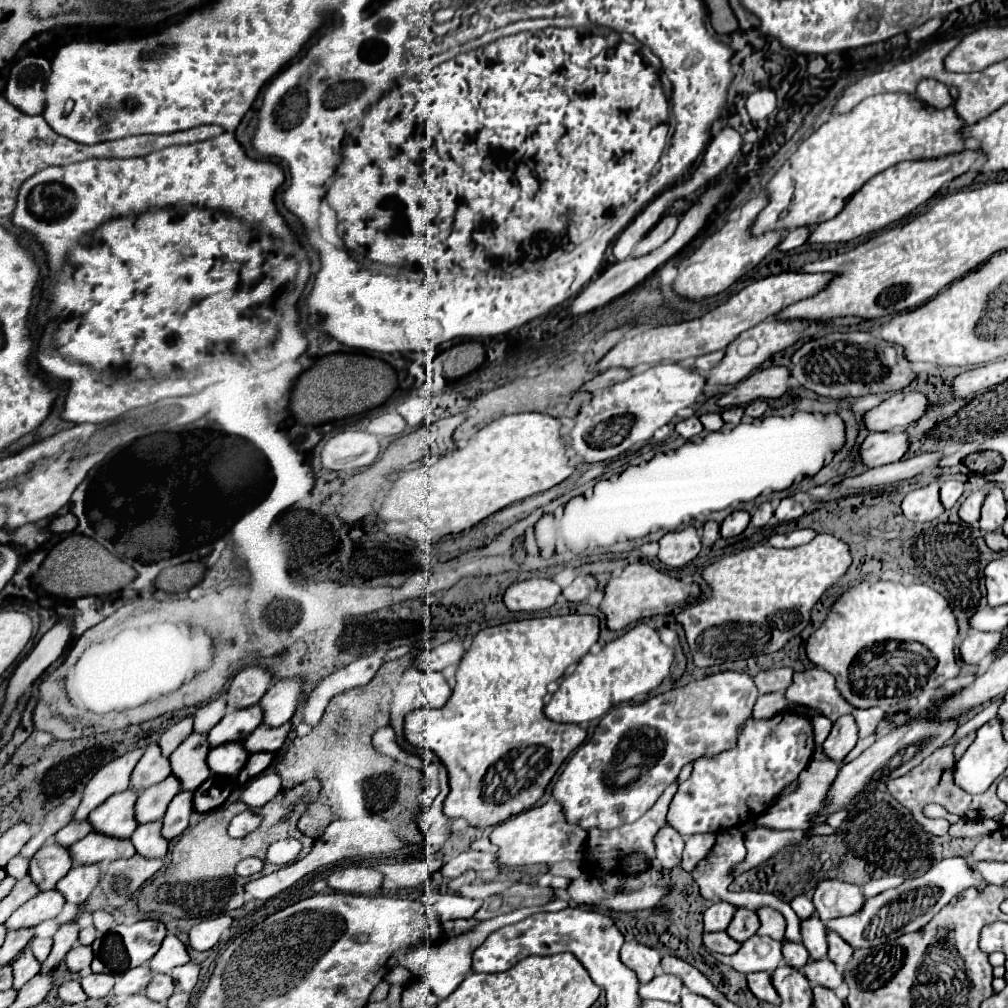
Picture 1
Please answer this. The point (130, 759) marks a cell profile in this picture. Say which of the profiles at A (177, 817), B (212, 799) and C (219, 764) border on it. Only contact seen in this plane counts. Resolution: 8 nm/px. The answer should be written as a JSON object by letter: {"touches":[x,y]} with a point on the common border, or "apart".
{"A":"apart","B":"apart","C":"apart"}

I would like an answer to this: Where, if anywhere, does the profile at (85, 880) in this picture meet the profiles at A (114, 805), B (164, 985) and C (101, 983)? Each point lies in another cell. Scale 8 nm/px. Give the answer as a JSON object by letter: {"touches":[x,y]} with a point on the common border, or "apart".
{"A":"apart","B":"apart","C":"apart"}

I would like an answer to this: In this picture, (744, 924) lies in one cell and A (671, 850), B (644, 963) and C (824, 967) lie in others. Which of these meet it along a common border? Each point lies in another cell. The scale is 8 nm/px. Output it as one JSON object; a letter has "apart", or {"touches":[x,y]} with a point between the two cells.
{"A":"apart","B":"apart","C":"apart"}

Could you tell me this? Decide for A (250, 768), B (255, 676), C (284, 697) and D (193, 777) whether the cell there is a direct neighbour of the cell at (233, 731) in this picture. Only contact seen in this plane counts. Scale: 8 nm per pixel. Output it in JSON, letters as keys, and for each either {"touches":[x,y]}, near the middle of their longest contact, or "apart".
{"A":"apart","B":{"touches":[244,707]},"C":{"touches":[261,712]},"D":{"touches":[208,740]}}

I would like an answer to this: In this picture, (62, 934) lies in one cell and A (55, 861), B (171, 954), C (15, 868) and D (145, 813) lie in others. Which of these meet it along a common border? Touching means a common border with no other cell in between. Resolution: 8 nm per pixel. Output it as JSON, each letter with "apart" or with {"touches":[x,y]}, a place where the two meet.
{"A":"apart","B":"apart","C":"apart","D":"apart"}

